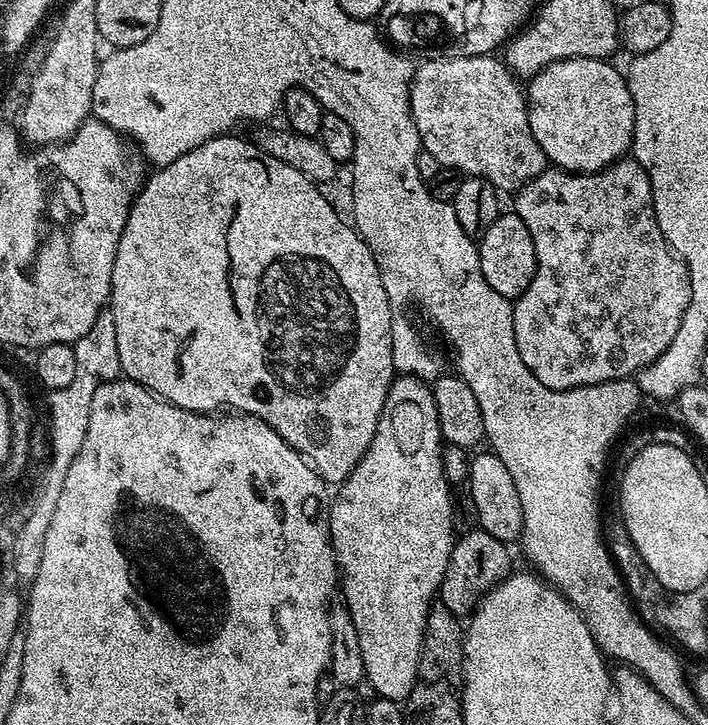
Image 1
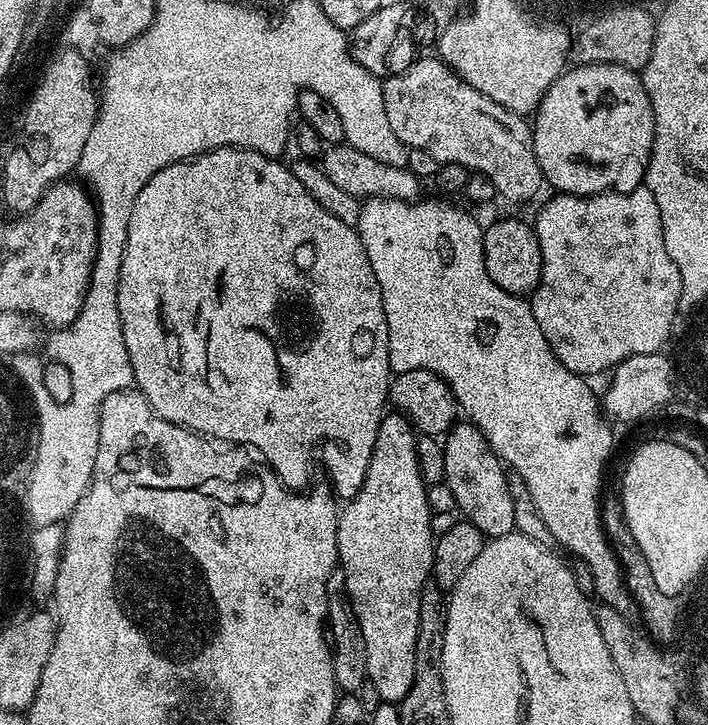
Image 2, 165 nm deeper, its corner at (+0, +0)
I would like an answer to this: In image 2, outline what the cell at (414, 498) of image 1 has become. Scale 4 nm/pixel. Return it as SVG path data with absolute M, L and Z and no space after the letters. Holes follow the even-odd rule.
M388 414L381 420L378 426L378 438L374 442L374 450L370 454L370 466L366 470L366 478L358 490L358 494L352 497L343 505L336 521L336 554L339 567L344 568L342 579L344 591L348 598L348 603L352 605L352 612L356 616L356 621L360 624L362 638L366 642L366 670L368 671L367 683L378 690L381 701L385 704L399 705L400 701L406 698L410 686L414 682L414 670L416 669L416 639L418 638L418 626L420 625L420 595L422 590L429 583L432 575L432 550L434 547L434 537L430 526L430 510L428 509L428 489L425 485L422 474L418 470L418 454L416 453L417 431L413 428L408 417L403 414Z

